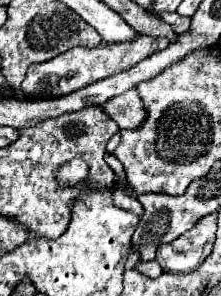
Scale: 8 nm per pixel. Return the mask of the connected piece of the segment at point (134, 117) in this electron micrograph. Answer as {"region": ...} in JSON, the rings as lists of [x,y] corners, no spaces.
{"region":[[[128,90],[108,100],[102,108],[120,126],[120,130],[136,130],[146,118],[142,98],[136,94],[136,90]]]}

